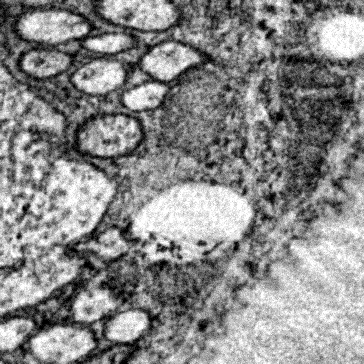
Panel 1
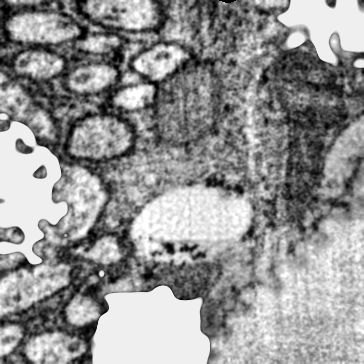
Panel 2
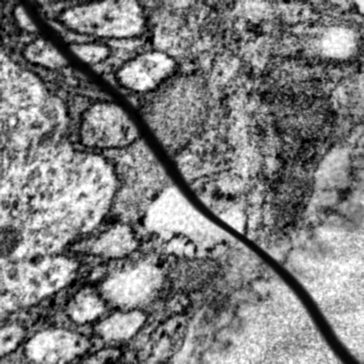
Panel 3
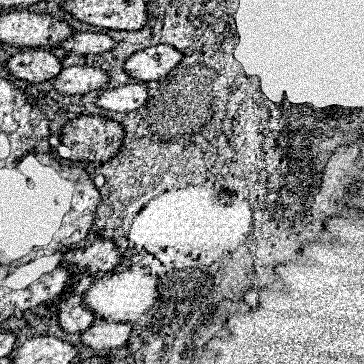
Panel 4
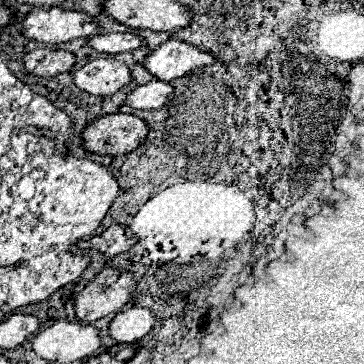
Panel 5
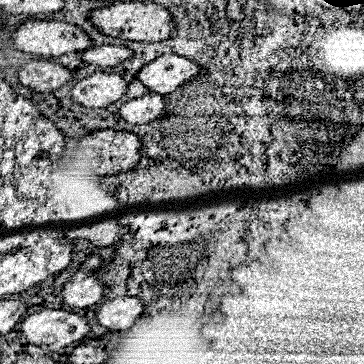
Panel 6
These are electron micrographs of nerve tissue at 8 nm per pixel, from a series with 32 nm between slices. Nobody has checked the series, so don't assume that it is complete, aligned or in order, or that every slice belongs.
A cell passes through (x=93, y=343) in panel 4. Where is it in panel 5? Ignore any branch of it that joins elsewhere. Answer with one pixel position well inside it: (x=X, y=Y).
(x=135, y=324)

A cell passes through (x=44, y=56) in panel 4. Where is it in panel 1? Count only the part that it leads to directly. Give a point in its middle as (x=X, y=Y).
(x=40, y=64)

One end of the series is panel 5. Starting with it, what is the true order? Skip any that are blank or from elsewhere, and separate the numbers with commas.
5, 1, 6, 2, 3, 4

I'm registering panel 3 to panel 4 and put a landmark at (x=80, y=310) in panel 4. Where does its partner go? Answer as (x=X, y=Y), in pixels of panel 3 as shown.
(x=88, y=303)

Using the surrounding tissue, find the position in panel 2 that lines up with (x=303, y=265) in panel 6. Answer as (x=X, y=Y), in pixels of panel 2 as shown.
(x=306, y=280)

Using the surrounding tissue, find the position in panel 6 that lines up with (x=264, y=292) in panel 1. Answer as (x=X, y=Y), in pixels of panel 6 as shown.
(x=260, y=274)

